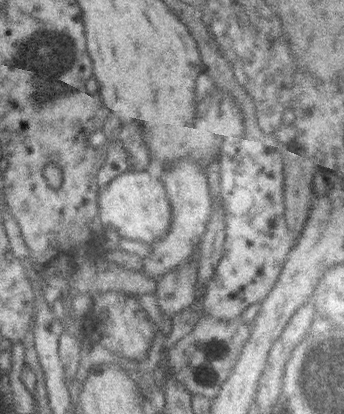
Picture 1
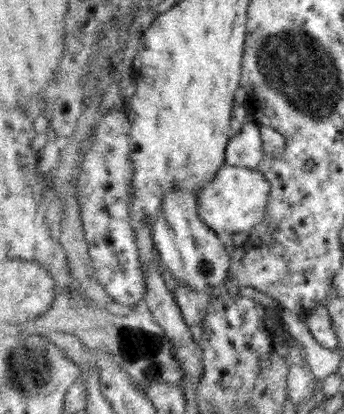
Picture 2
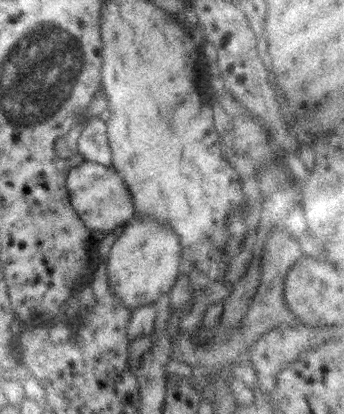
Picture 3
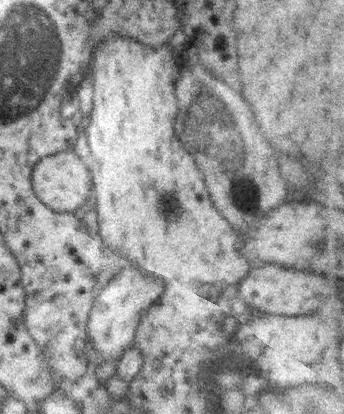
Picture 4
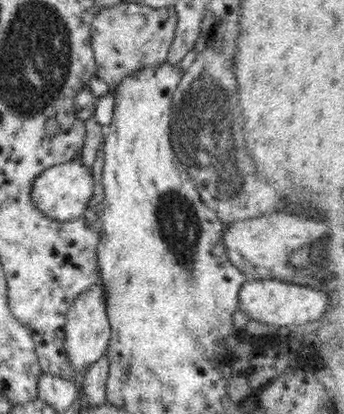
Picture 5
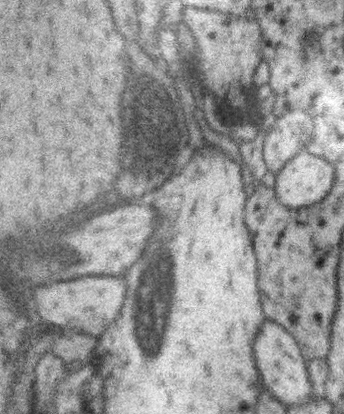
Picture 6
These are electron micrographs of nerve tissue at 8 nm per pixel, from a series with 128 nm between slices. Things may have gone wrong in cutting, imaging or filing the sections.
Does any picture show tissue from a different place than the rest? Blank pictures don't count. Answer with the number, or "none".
none

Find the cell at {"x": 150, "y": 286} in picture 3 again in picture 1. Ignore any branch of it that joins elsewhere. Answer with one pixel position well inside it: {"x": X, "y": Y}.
{"x": 186, "y": 181}

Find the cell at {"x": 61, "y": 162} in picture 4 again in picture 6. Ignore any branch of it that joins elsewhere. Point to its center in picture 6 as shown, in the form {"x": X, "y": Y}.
{"x": 303, "y": 180}

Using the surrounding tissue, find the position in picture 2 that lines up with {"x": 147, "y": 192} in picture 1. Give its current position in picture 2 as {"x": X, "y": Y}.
{"x": 211, "y": 189}

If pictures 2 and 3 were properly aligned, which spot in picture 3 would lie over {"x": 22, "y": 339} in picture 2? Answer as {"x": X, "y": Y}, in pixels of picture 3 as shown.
{"x": 321, "y": 339}

